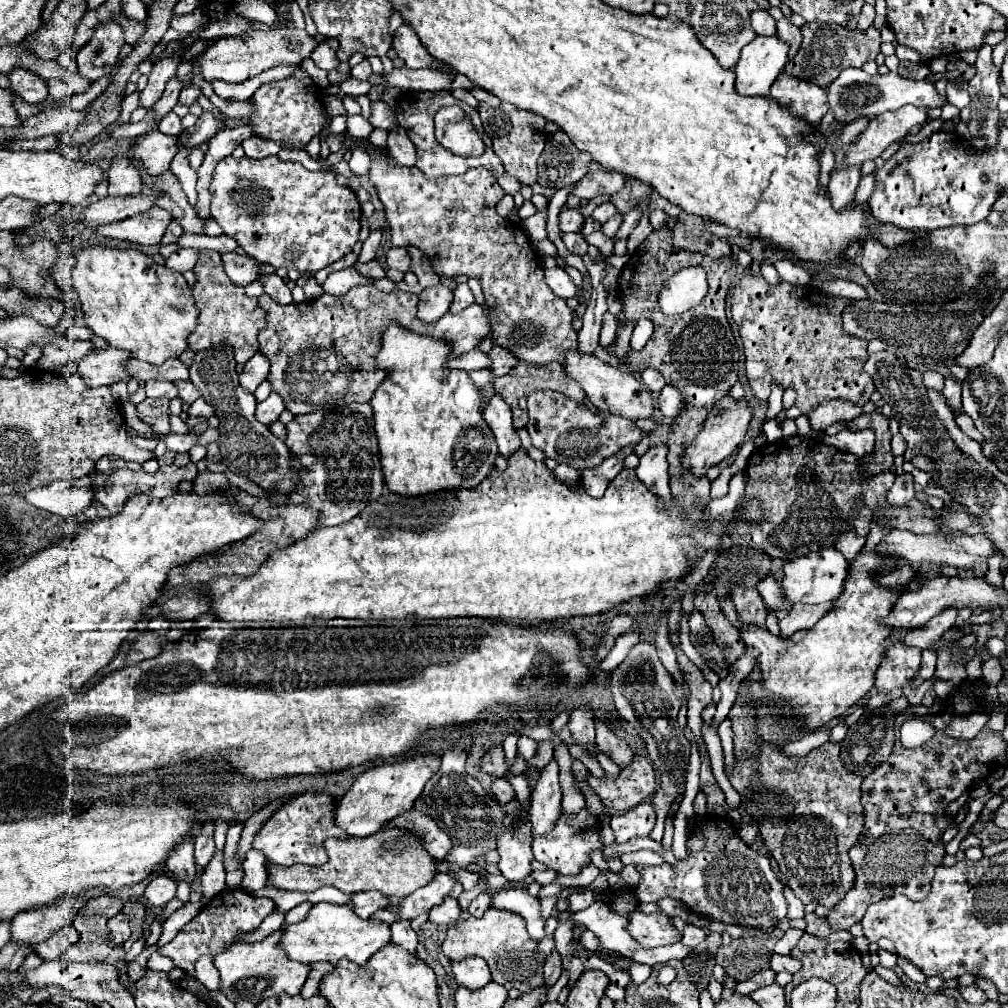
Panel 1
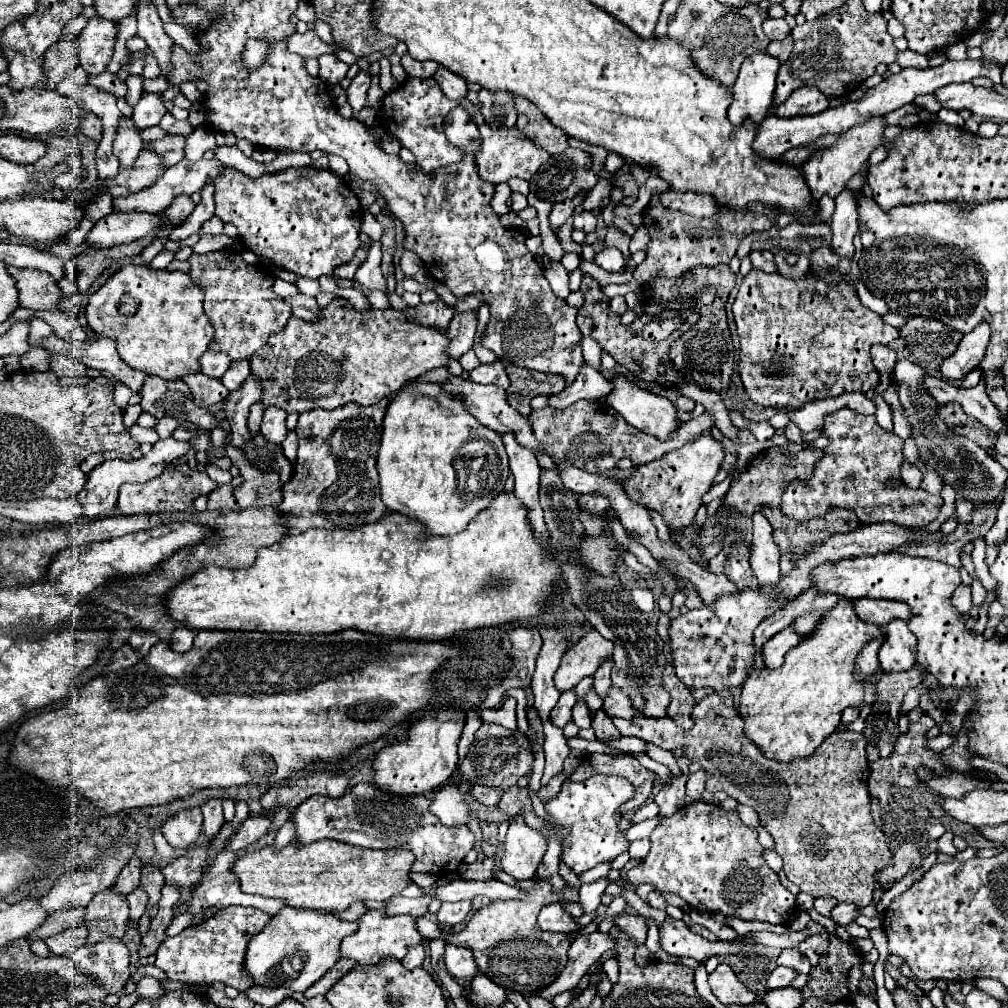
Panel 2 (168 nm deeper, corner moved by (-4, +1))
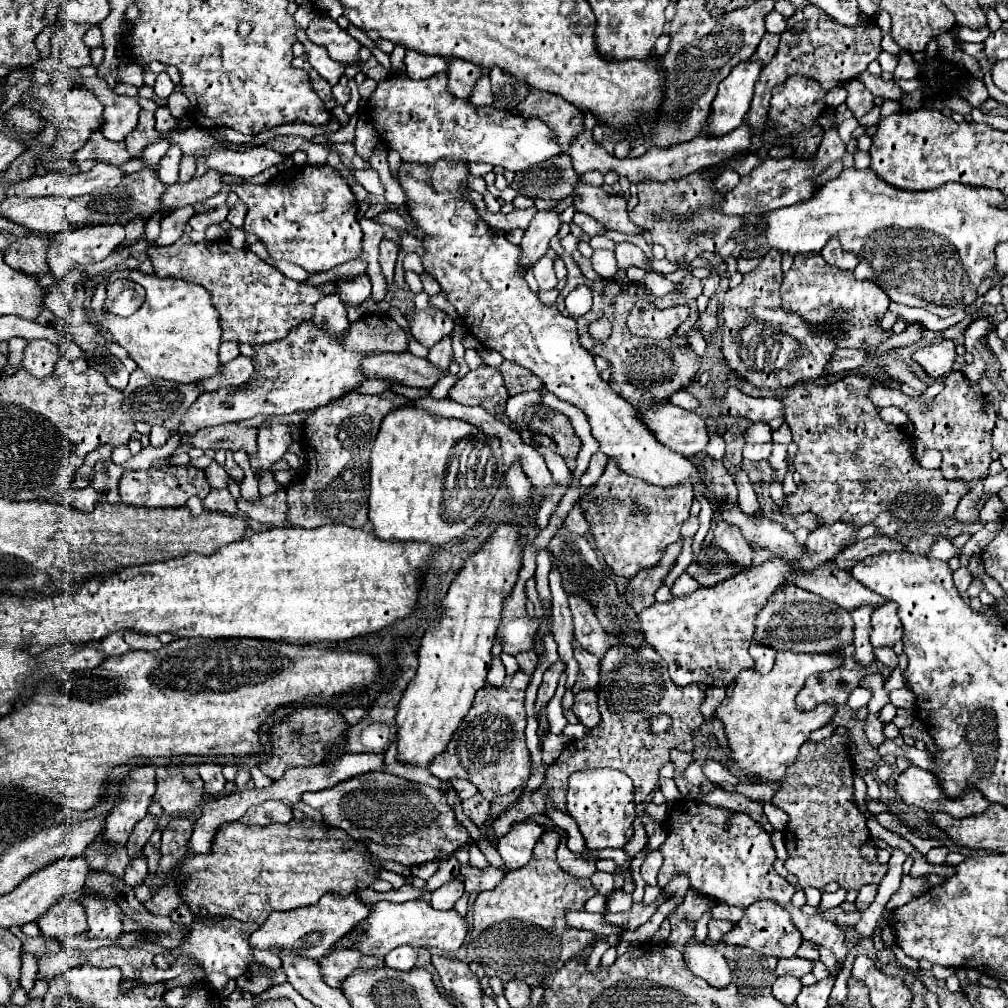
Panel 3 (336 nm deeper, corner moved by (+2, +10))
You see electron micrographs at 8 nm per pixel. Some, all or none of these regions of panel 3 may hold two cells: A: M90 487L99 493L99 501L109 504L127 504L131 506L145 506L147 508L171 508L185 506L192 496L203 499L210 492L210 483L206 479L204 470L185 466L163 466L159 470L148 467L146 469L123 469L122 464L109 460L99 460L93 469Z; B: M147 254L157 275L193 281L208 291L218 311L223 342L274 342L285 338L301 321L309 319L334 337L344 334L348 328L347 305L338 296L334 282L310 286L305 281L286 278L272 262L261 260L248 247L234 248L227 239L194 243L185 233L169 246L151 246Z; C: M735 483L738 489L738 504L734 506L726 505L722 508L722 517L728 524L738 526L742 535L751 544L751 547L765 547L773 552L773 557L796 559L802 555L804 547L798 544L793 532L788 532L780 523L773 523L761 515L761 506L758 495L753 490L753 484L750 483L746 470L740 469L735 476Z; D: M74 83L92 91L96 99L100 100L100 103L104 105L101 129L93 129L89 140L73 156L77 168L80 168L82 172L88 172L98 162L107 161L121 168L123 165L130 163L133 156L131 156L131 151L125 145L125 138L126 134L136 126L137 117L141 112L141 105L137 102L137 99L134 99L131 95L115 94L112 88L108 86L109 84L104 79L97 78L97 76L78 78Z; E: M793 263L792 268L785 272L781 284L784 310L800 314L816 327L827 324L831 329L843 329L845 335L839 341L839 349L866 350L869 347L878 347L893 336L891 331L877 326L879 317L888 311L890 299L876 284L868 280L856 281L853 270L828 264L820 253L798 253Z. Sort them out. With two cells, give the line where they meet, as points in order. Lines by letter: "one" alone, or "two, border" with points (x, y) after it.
A: two, border (123, 469), (118, 480), (118, 495), (121, 502)
B: two, border (335, 291), (326, 292), (312, 306), (311, 318)
C: two, border (737, 505), (746, 515), (760, 515)
D: two, border (101, 129), (101, 133), (107, 139), (124, 141)
E: one

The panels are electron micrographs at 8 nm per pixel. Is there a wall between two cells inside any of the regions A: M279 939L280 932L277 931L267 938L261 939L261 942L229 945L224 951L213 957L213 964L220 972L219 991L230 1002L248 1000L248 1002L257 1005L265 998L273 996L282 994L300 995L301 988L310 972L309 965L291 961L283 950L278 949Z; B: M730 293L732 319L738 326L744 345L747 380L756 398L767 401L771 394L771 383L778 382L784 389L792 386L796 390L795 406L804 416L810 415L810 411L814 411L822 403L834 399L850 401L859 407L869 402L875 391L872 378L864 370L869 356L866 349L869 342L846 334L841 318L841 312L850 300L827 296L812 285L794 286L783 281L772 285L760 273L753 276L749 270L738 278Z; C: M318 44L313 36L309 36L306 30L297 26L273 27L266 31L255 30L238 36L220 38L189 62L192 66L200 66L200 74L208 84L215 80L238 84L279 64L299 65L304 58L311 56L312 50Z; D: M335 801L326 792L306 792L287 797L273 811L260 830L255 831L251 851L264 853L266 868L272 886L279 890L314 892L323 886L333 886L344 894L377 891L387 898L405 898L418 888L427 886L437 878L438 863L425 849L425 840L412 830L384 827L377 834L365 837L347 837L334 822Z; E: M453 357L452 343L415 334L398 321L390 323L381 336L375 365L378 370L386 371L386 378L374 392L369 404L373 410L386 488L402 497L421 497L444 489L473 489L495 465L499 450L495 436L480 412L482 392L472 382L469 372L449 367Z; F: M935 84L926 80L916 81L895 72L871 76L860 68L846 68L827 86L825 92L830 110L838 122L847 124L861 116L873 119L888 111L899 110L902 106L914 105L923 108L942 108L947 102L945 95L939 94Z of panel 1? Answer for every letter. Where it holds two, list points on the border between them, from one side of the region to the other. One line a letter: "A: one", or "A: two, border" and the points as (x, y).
A: one
B: one
C: one
D: two, border (346, 838), (331, 836), (323, 843), (325, 860), (320, 865), (267, 863)
E: one
F: one

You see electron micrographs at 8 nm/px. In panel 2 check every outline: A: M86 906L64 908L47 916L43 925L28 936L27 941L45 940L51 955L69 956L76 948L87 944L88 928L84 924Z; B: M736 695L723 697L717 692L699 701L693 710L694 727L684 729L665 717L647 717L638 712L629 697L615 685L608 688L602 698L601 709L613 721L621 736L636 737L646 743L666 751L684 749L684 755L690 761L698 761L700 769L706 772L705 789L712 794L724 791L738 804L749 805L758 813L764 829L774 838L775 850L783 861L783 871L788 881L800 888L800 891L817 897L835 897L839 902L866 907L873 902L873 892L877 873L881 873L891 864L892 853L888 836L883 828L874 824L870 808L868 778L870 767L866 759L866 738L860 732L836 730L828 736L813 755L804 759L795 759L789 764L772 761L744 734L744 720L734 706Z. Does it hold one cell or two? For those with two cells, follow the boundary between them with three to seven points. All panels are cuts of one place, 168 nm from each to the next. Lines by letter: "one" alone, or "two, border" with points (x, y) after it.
A: two, border (82, 925), (58, 931), (51, 934), (45, 940)
B: one

